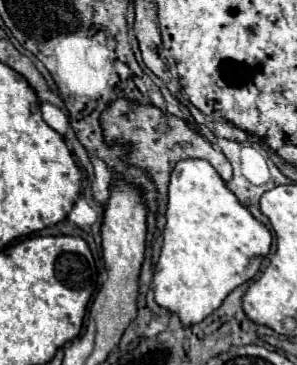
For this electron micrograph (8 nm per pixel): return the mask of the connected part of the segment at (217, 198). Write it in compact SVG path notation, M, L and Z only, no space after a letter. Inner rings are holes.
M180 160L170 172L162 252L152 278L154 298L162 308L176 312L184 324L198 324L236 286L254 278L270 246L270 230L236 200L210 162Z

